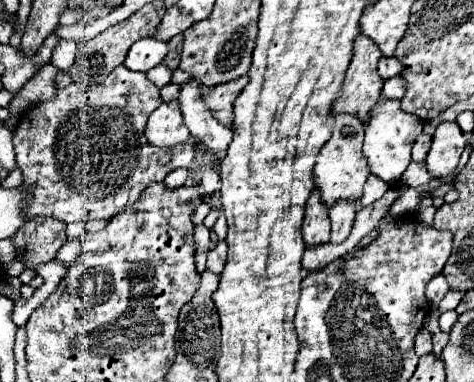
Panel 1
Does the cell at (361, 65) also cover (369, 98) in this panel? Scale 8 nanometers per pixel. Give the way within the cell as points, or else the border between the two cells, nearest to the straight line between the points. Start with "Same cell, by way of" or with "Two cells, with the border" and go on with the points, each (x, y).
Same cell, by way of (365, 83)

